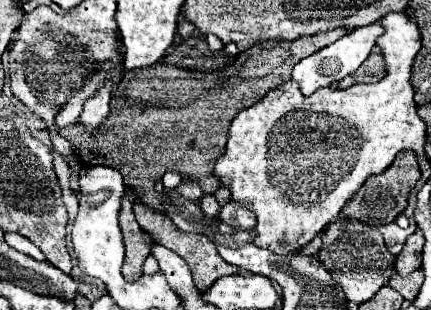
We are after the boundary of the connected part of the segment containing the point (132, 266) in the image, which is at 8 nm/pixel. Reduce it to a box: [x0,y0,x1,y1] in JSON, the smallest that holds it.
[119,199,149,283]

